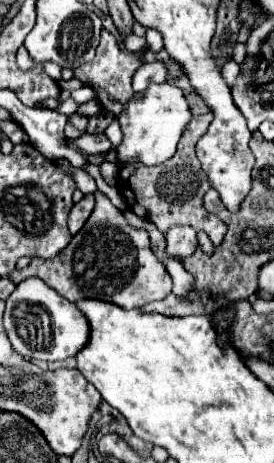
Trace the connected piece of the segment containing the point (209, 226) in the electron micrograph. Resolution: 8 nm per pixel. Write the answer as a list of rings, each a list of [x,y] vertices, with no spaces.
[[[210,112],[192,118],[190,124],[182,132],[176,154],[168,162],[158,164],[158,166],[144,166],[144,164],[138,164],[138,162],[136,164],[126,164],[118,172],[118,188],[120,188],[128,208],[136,216],[154,222],[160,232],[168,232],[168,228],[174,226],[174,224],[188,224],[196,230],[204,230],[210,236],[212,244],[218,246],[224,240],[226,224],[218,216],[212,216],[202,204],[204,192],[208,192],[212,186],[208,184],[208,178],[204,176],[204,170],[200,170],[200,162],[198,162],[196,152],[194,152],[196,140],[202,138],[210,120],[212,120]]]

